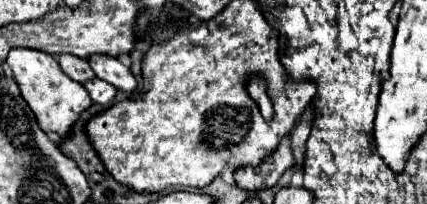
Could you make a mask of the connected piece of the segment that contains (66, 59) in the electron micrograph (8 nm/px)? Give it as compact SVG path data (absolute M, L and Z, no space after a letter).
M70 53L58 55L58 63L60 63L62 71L64 71L68 77L76 79L78 83L86 83L88 79L94 77L94 71L92 71L92 67L88 65L88 61L80 61L80 57L72 57Z

